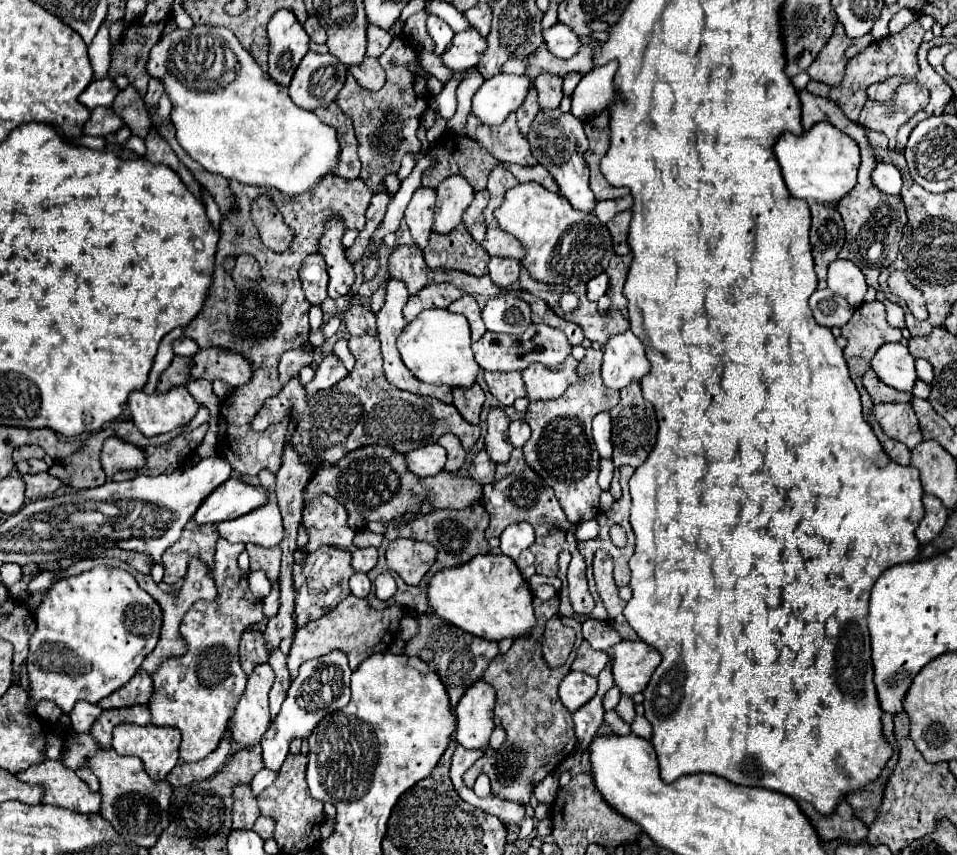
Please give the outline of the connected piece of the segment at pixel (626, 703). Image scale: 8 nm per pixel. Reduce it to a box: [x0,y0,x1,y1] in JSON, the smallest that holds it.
[615,693,635,723]

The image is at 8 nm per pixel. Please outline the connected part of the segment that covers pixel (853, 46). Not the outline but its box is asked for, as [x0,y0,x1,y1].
[807,23,873,87]

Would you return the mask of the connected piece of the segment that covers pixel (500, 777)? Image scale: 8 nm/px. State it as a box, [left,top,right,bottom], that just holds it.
[463,597,583,805]

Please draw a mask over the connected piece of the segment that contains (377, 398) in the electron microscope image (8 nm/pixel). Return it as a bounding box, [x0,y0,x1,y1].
[251,337,481,467]

